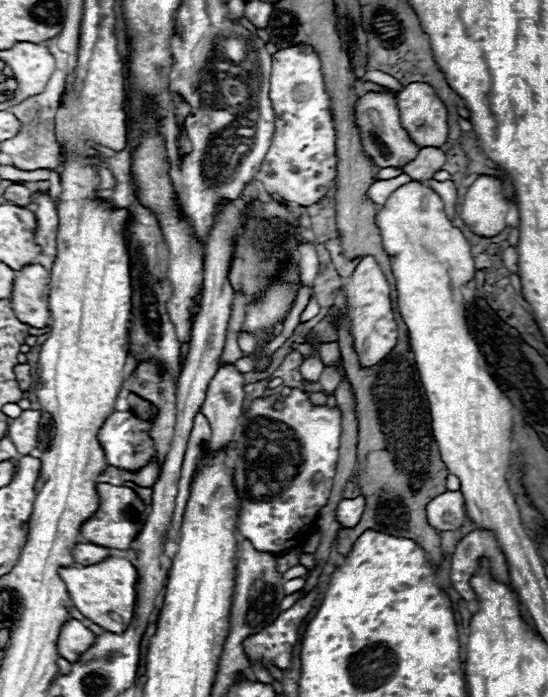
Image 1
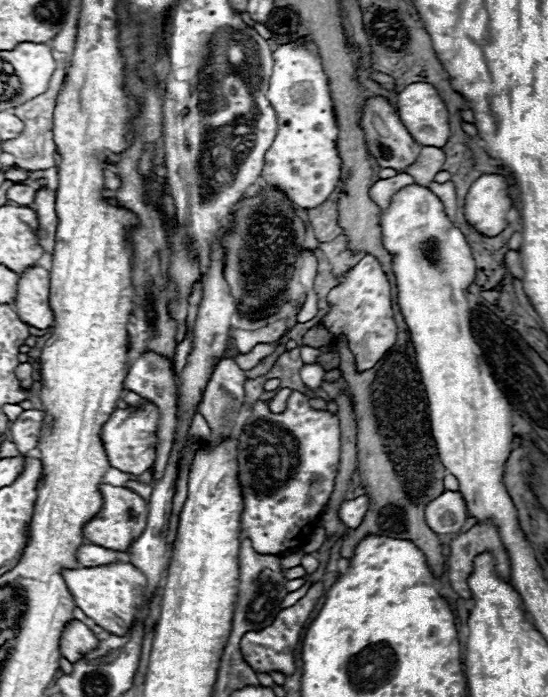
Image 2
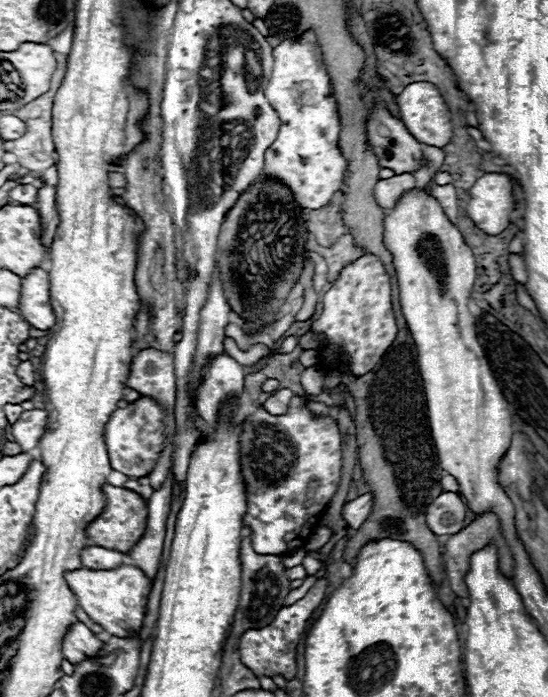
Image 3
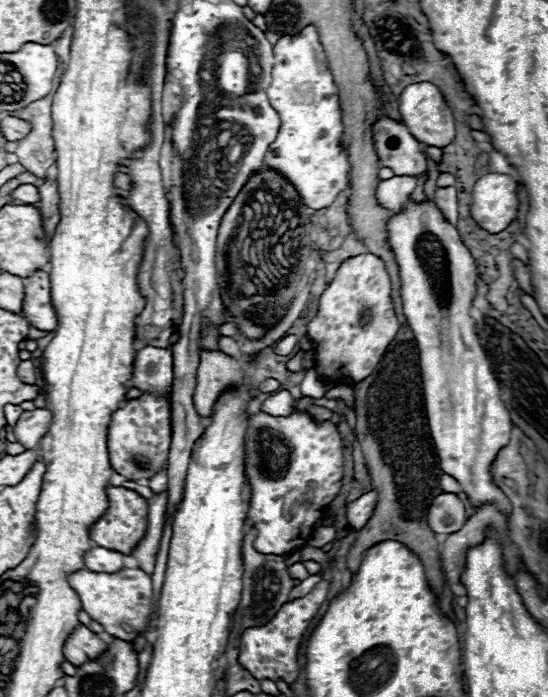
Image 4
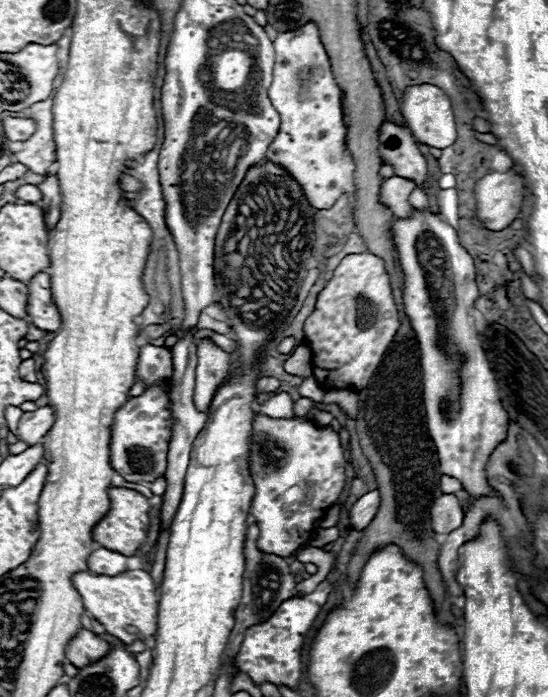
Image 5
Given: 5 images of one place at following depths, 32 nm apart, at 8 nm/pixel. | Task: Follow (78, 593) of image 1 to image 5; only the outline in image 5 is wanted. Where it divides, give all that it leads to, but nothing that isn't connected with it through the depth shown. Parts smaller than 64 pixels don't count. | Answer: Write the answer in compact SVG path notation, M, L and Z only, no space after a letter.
M126 570L116 576L106 574L90 574L76 572L72 576L72 586L78 590L86 612L98 620L108 634L126 640L132 644L138 638L148 638L156 630L156 610L158 610L158 594L154 588L154 580L144 570Z

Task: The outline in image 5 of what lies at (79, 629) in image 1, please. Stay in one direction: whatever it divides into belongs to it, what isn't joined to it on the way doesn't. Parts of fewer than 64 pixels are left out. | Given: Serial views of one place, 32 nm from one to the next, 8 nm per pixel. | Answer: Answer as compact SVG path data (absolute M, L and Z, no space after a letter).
M80 628L80 632L66 646L66 660L76 668L82 668L82 664L90 664L90 660L98 660L98 656L106 656L108 650L110 650L108 642L104 642L94 632Z

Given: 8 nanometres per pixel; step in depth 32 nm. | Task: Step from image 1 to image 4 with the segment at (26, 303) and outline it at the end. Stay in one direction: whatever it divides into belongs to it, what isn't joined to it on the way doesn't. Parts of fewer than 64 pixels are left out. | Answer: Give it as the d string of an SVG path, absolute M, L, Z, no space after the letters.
M36 270L34 278L24 280L22 316L38 330L54 330L58 326L56 312L50 304L50 278L48 272Z

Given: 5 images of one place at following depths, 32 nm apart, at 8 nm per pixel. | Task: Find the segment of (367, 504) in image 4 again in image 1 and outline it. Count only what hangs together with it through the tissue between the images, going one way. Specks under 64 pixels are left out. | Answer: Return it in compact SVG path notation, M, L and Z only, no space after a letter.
M358 496L358 498L342 498L336 506L336 520L344 526L344 528L352 528L354 524L358 524L362 512L366 508L366 500L364 496Z

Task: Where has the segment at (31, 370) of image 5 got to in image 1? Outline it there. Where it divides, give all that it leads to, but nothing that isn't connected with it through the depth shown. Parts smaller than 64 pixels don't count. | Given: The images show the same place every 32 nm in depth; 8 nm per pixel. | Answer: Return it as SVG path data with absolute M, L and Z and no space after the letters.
M18 364L16 368L14 368L14 376L16 376L16 382L18 382L18 386L20 386L20 390L22 392L26 392L28 388L30 388L30 384L32 384L32 374L30 374L30 366L28 364Z

